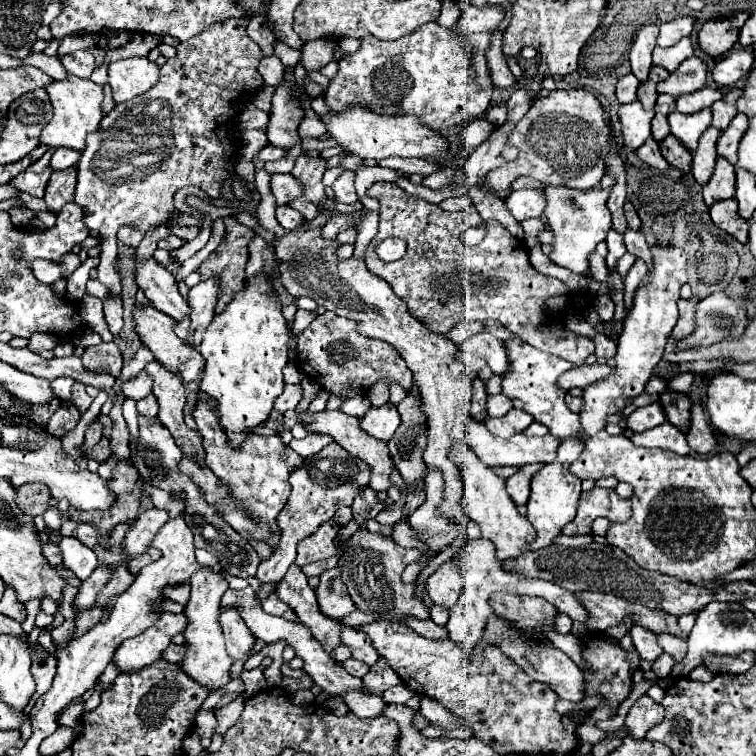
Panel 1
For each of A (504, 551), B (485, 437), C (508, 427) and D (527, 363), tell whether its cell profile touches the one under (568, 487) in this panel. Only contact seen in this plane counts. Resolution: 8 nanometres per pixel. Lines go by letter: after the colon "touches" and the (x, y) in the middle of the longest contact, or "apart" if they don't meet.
A: touches (535, 532)
B: touches (556, 453)
C: apart
D: touches (571, 436)

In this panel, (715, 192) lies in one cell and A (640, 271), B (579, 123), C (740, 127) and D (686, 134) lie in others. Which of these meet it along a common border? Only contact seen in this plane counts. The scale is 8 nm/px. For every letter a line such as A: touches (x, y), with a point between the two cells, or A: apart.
A: apart
B: apart
C: touches (727, 160)
D: apart

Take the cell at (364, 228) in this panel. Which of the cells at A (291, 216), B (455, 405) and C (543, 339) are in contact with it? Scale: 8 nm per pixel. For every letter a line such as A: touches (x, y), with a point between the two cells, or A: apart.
A: apart
B: touches (357, 259)
C: touches (373, 237)

